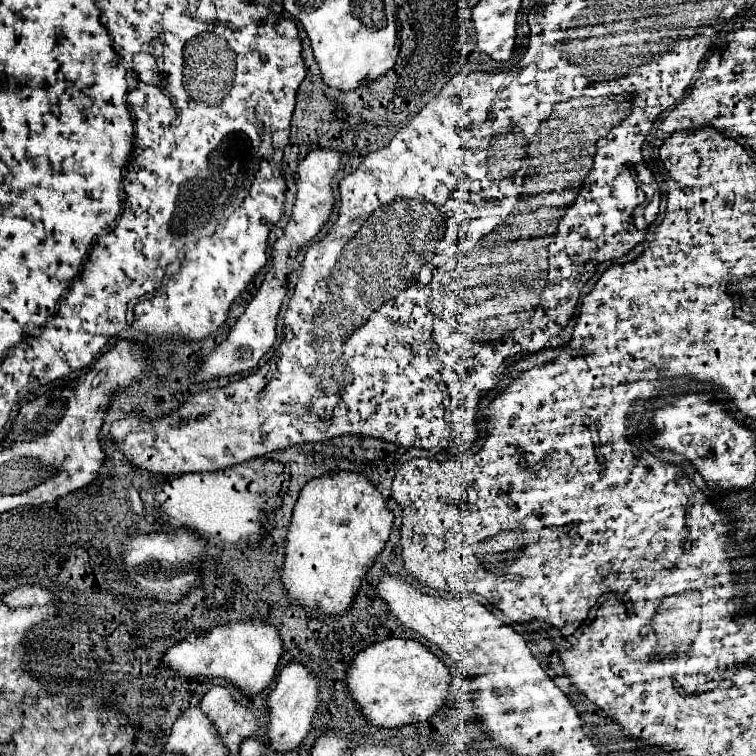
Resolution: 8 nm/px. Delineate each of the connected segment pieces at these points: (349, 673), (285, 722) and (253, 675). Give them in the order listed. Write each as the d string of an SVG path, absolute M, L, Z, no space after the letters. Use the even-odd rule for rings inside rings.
M384 639L356 653L348 663L344 679L354 707L378 729L396 729L426 721L446 703L450 681L448 667L424 645L410 639Z
M300 663L286 665L280 671L278 681L266 699L266 703L268 703L268 729L266 729L268 747L276 753L286 753L286 751L292 751L294 747L298 747L300 741L310 731L310 723L312 723L314 711L318 707L318 701L320 701L320 697L318 697L316 677L312 673L308 673L308 669Z
M250 619L244 623L220 625L202 635L194 631L184 641L172 645L164 653L162 663L164 667L172 669L176 677L182 679L218 677L230 681L244 695L256 695L262 689L266 689L268 683L274 679L280 655L282 655L282 641L278 631L260 619Z

